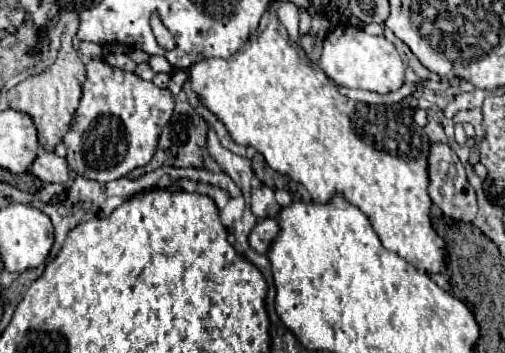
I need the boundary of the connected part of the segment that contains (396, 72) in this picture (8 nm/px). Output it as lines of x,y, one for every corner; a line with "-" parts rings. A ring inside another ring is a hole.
386,24
383,35
366,33
364,26
358,28
338,26
338,28
334,28
330,32
330,36
324,40
324,54
320,56
320,68
326,72
326,76
330,80
334,80
338,86
344,86
344,88
360,88
360,90
370,90
370,92
378,92
378,94
388,94
388,92
398,90
404,84
404,66
410,66
406,53
401,53
396,49
395,41
400,38

